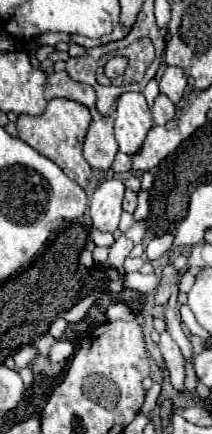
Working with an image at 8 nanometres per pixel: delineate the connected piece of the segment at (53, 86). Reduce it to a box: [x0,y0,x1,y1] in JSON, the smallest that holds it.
[44,71,96,107]

